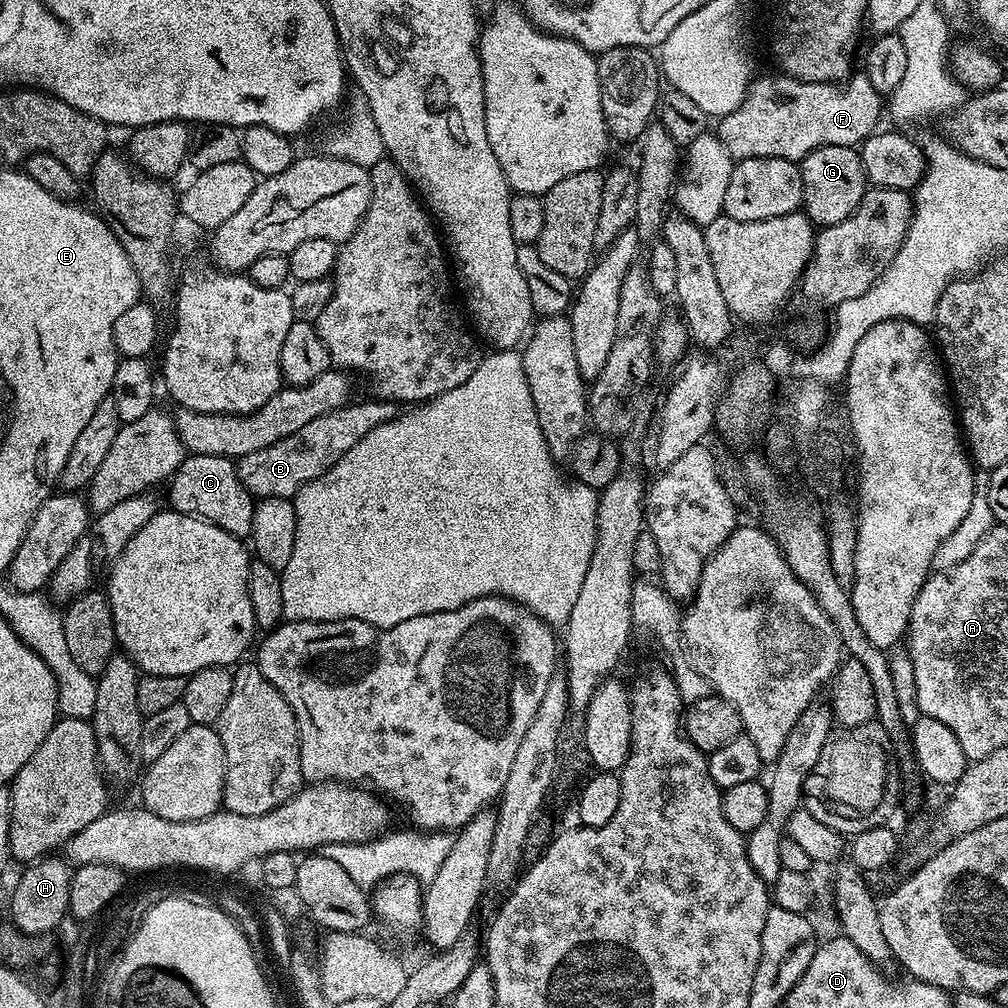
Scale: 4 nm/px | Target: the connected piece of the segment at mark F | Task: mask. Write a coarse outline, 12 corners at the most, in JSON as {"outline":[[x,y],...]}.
{"outline":[[757,75],[719,117],[733,161],[799,162],[877,131],[868,76]]}

